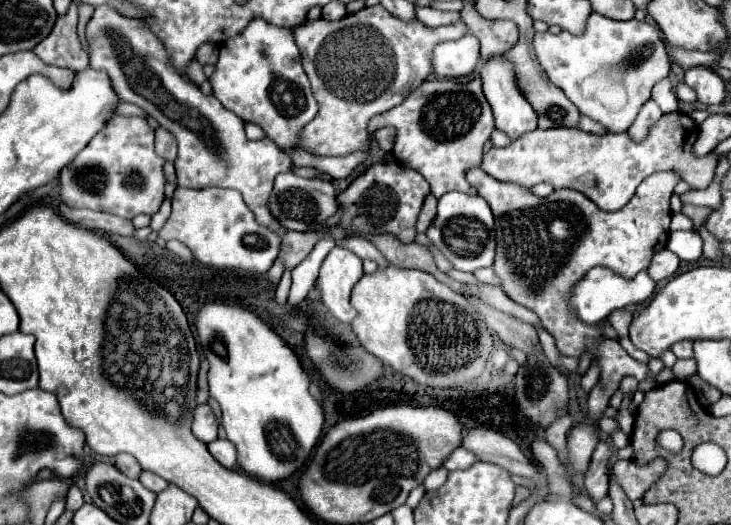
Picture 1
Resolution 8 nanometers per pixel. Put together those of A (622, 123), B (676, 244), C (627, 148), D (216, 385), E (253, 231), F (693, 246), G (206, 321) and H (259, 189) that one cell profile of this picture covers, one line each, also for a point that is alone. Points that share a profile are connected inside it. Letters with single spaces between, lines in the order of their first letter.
A
B F
C
D G
E
H

